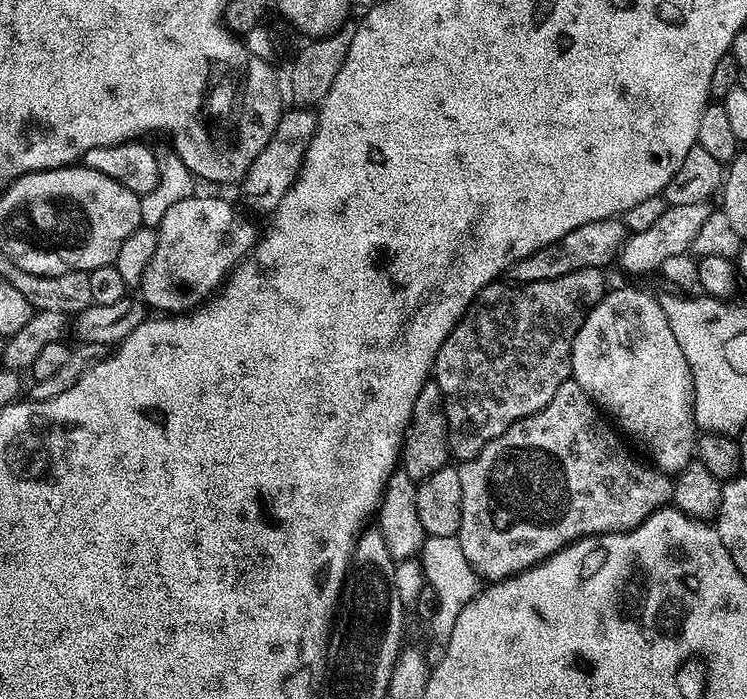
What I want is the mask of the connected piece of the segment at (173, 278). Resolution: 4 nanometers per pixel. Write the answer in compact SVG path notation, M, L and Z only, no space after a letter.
M193 194L182 202L174 202L156 229L154 256L146 265L138 291L144 295L143 303L149 309L157 308L160 311L157 313L184 314L205 303L258 239L251 222L239 220L226 201L200 195Z

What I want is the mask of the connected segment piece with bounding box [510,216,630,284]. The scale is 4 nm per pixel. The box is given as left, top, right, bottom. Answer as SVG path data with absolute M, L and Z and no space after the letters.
M611 216L598 222L586 222L574 230L564 232L549 244L542 244L531 252L526 258L518 261L512 269L510 276L517 284L530 282L546 282L550 278L562 278L562 274L574 274L574 270L587 268L607 269L607 264L617 259L620 251L624 249L624 242L630 233L623 219Z

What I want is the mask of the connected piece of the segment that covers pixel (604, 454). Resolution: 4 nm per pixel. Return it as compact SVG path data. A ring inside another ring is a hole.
M569 378L566 382L562 382L562 386L558 386L558 394L550 398L546 407L514 422L514 426L510 426L502 434L498 434L498 438L482 446L482 450L474 458L463 461L458 468L462 478L462 522L458 539L462 546L462 554L466 554L466 562L470 562L470 566L481 581L509 580L511 576L516 576L519 572L524 572L535 564L542 563L543 560L553 556L556 552L561 552L577 540L585 540L587 536L605 536L608 532L629 532L630 529L637 528L642 522L646 522L650 514L654 514L660 508L669 507L672 504L673 477L669 473L661 472L659 468L643 459L642 461L635 460L628 453L628 448L623 442L625 443L621 433L605 419L601 409L596 407L596 403L593 402L588 392L582 390L582 386L578 386L576 380Z

